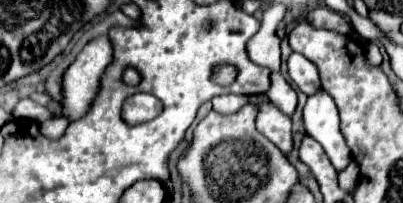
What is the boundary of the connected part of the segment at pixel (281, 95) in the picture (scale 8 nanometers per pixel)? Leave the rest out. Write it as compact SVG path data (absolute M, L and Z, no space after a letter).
M280 72L272 74L272 88L266 94L284 114L292 116L294 108L296 108L296 92L294 88L284 80L284 76Z

